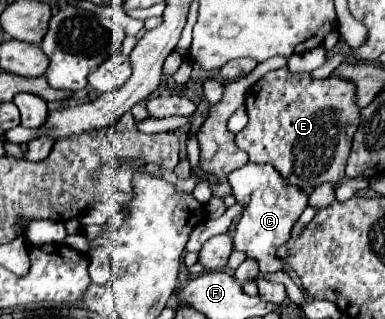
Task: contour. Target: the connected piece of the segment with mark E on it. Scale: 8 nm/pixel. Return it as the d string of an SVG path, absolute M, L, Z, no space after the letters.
M285 67L269 71L245 95L249 115L247 127L235 135L235 145L249 155L253 163L271 163L287 183L299 187L307 195L323 183L339 183L345 175L345 163L351 153L351 137L359 125L359 107L355 107L355 87L339 77L311 79L309 73L291 75Z

